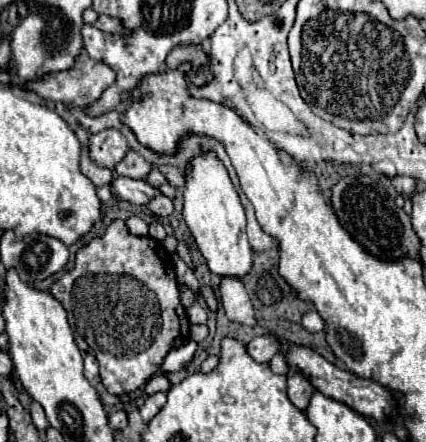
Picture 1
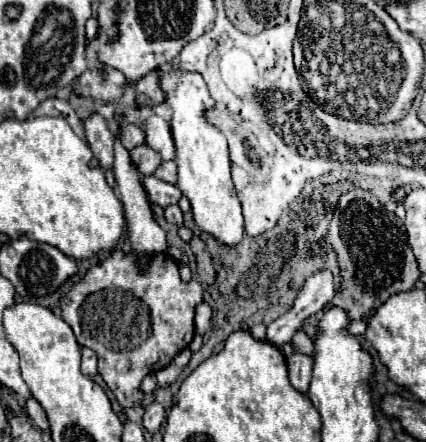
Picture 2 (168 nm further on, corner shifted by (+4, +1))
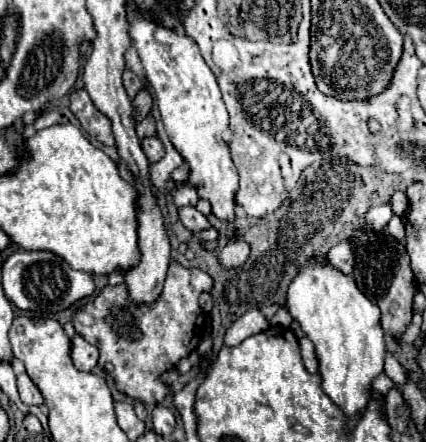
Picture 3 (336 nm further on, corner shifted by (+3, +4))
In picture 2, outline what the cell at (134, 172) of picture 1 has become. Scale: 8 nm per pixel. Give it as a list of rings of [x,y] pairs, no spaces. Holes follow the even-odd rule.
[[[138,145],[130,153],[132,153],[132,161],[138,165],[142,175],[152,175],[158,169],[158,165],[162,163],[160,155],[148,145]]]

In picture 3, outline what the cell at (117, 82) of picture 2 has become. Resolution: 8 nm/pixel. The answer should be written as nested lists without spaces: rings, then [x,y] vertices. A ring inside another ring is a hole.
[[[125,70],[125,72],[123,72],[123,86],[125,86],[125,90],[127,90],[127,96],[129,96],[129,98],[135,98],[135,94],[143,88],[143,82],[141,82],[131,70]]]

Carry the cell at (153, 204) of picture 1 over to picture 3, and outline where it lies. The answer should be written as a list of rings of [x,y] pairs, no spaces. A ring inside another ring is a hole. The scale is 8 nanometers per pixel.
[[[193,206],[179,208],[179,220],[181,220],[183,226],[189,228],[191,232],[195,232],[195,230],[203,230],[203,228],[209,228],[207,218],[205,218],[201,212],[197,212]]]

